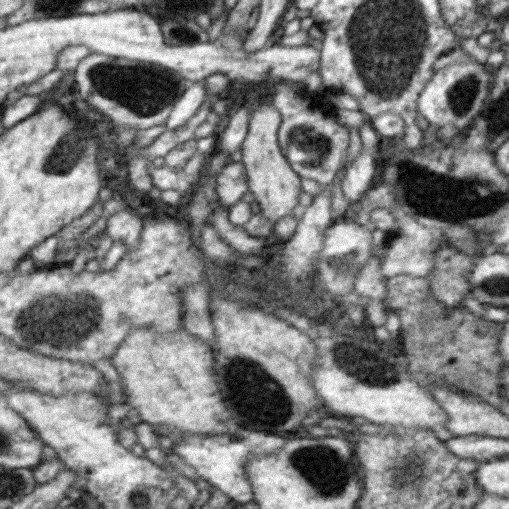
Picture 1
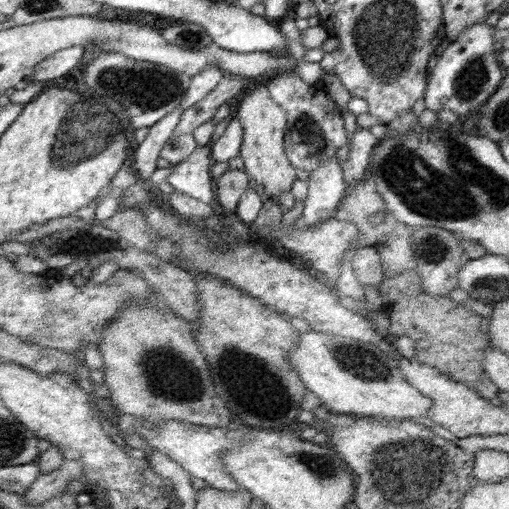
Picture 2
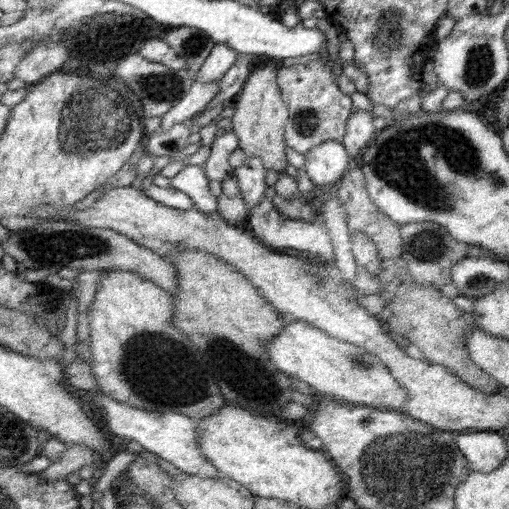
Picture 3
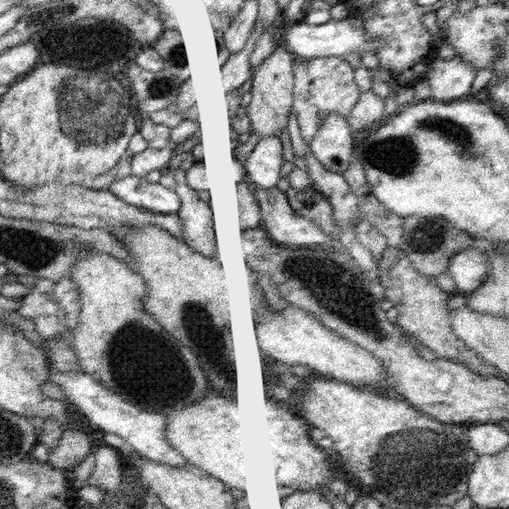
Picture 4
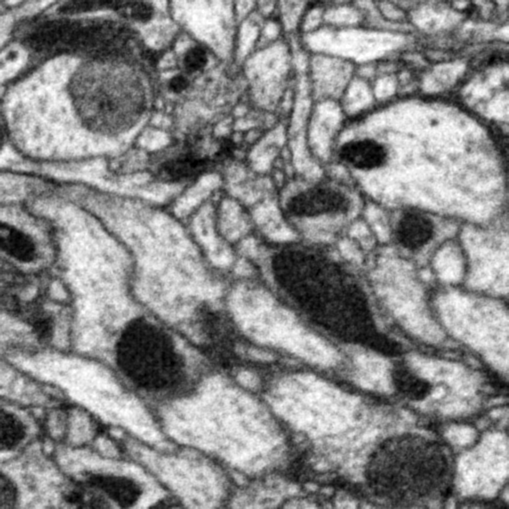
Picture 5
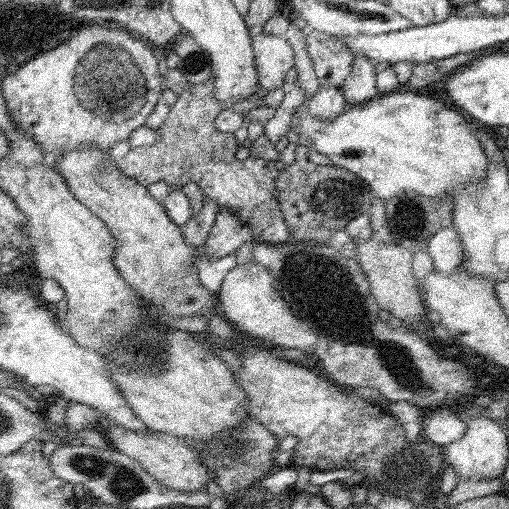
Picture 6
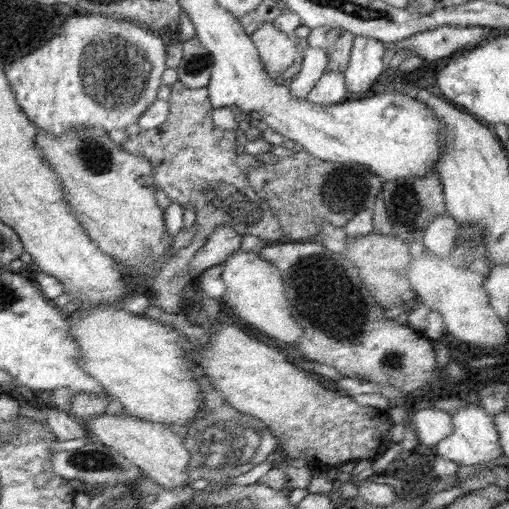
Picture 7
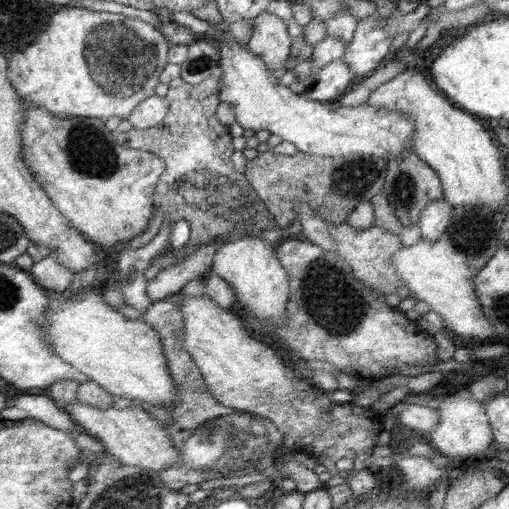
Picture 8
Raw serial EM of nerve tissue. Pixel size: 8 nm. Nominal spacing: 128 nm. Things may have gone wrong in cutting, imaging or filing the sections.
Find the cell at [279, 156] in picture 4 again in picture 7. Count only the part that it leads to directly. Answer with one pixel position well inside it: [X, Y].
[315, 61]

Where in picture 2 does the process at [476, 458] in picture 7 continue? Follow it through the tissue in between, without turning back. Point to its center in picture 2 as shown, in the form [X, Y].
[505, 504]

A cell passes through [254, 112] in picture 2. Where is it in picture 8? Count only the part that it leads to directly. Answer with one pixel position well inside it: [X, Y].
[271, 42]

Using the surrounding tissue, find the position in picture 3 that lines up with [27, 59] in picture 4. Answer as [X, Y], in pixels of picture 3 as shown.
[39, 56]

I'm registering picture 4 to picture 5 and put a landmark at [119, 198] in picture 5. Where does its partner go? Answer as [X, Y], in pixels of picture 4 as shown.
[112, 199]

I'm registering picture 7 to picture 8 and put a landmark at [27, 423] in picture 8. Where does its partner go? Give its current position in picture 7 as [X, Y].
[27, 423]

